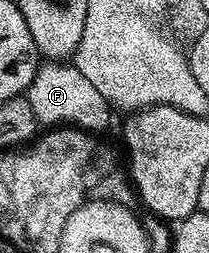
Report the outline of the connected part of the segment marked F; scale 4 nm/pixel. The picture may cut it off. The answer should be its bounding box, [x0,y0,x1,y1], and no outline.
[25,62,111,134]

